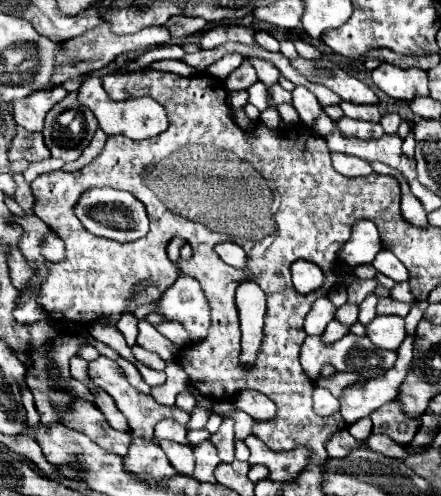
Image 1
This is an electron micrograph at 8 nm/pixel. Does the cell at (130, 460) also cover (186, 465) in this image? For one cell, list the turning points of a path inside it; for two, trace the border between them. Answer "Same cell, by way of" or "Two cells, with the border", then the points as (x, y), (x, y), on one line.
Two cells, with the border (157, 441), (164, 454), (168, 457), (170, 464), (176, 469), (177, 474)

